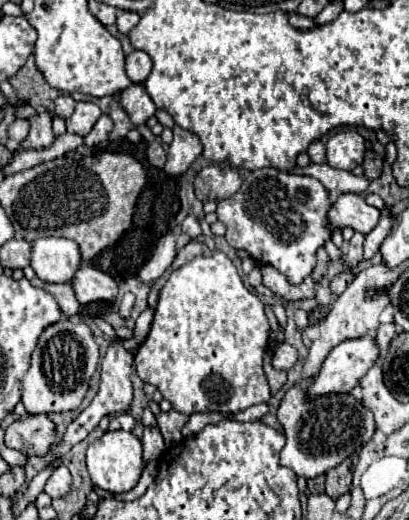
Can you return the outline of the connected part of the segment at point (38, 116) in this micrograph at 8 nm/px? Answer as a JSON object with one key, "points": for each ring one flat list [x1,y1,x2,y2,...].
{"points":[[39,111,29,119,29,135,21,143,23,149,45,149,55,141,55,135,51,131,51,113,49,111]]}

